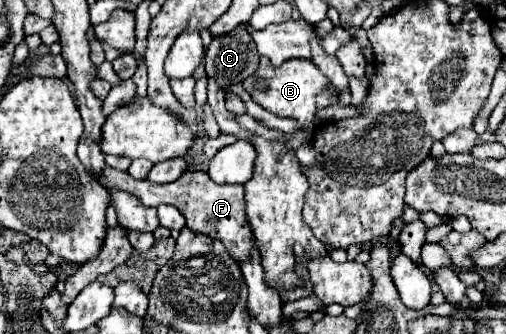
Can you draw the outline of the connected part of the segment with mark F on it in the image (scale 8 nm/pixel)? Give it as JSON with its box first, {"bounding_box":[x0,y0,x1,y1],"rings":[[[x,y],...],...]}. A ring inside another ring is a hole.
{"bounding_box":[100,166,254,264],"rings":[[[106,166],[106,172],[102,174],[100,182],[106,188],[118,188],[118,190],[126,190],[126,192],[134,194],[144,206],[154,206],[154,208],[160,204],[176,206],[184,214],[186,226],[190,230],[194,230],[198,234],[206,234],[210,238],[218,238],[220,242],[224,242],[226,250],[238,264],[250,260],[254,242],[252,242],[248,218],[246,218],[246,200],[244,200],[242,186],[238,186],[238,184],[218,186],[210,180],[210,176],[206,172],[198,172],[198,170],[186,170],[172,184],[150,184],[148,180],[134,180],[134,178],[130,178],[128,172],[120,172],[110,166]]]}

